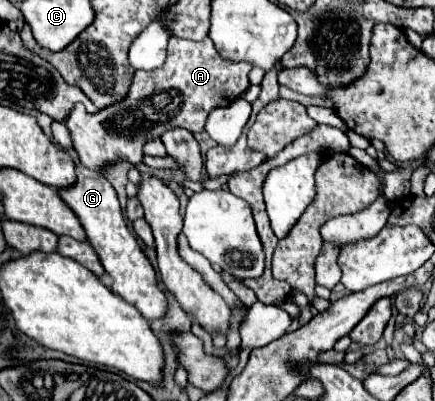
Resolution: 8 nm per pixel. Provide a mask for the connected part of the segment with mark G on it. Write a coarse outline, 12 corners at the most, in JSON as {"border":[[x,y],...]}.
{"border":[[77,165],[57,193],[113,279],[145,319],[167,299],[127,229],[113,185]]}

